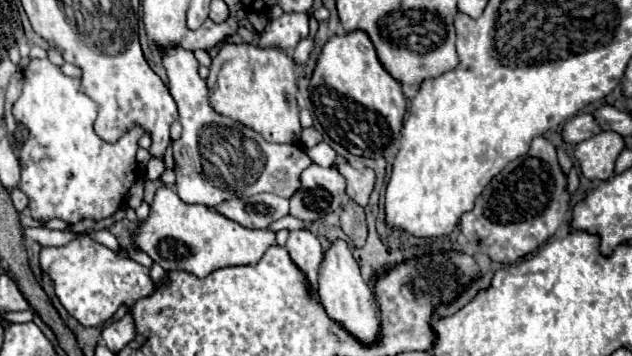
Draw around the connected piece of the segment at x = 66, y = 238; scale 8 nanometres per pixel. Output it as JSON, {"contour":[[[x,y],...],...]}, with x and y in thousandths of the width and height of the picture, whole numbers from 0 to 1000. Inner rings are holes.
{"contour":[[[38,643],[38,666],[60,677],[63,688],[104,688],[111,683],[117,666],[123,666],[127,654],[117,649],[82,649],[82,643]]]}

